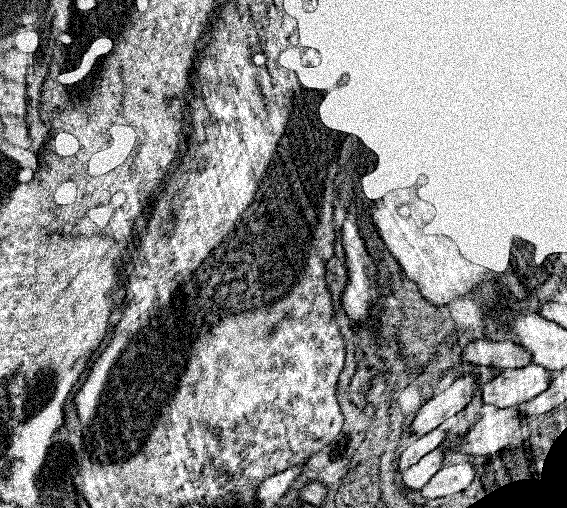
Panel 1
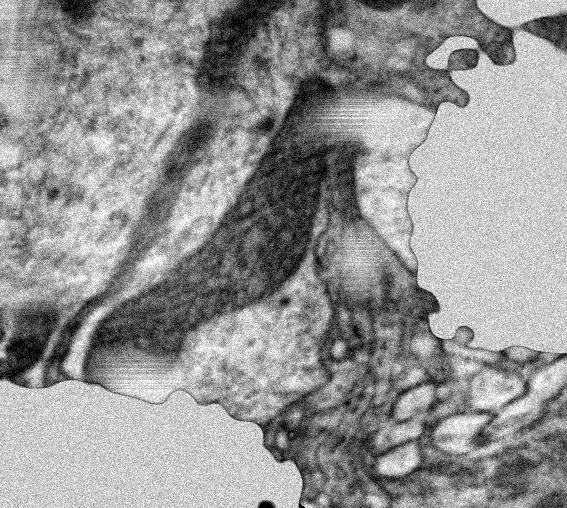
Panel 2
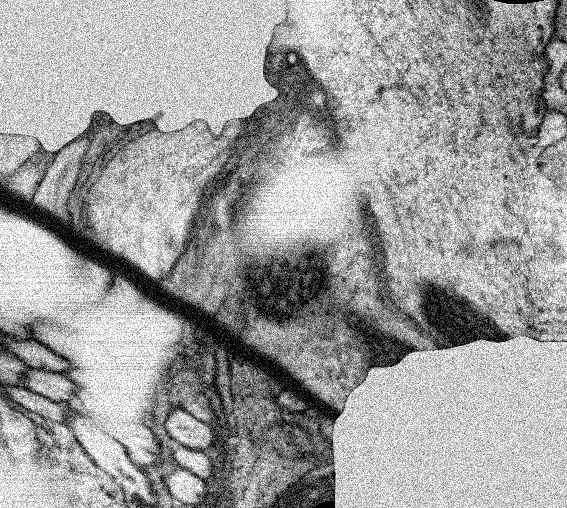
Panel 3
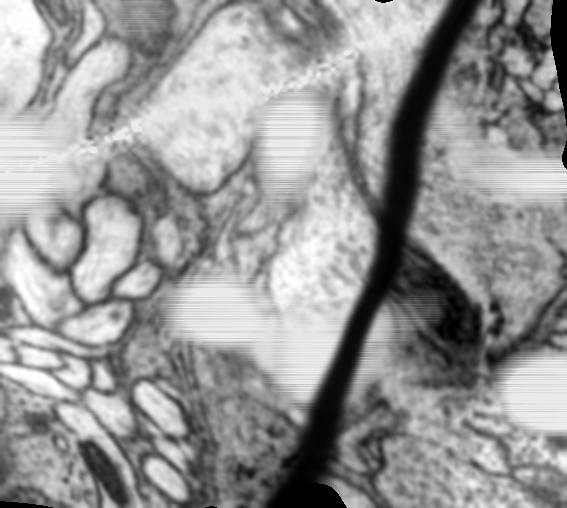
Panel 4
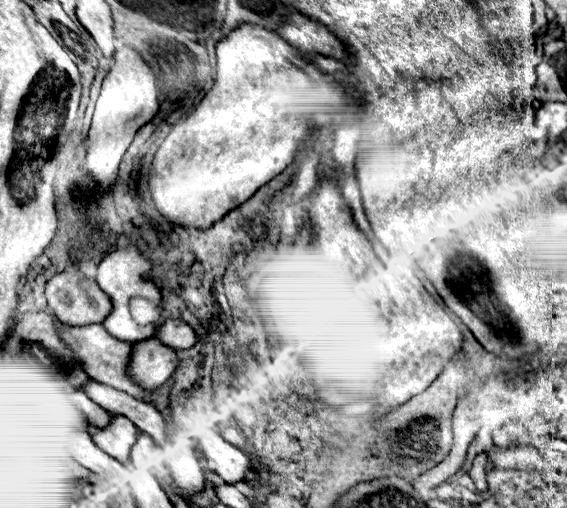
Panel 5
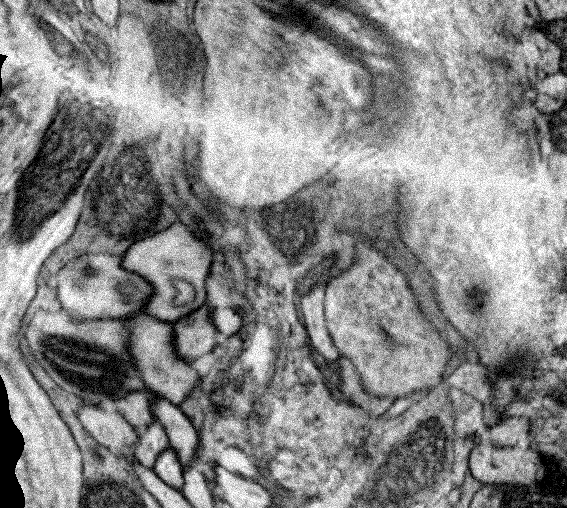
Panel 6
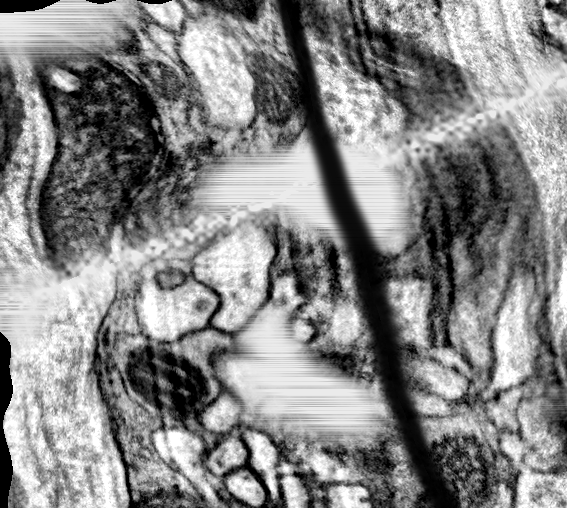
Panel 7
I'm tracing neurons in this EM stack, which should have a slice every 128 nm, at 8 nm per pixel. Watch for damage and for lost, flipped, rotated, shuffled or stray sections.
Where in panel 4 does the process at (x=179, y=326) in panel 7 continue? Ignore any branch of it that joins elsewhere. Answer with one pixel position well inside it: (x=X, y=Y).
(x=57, y=238)

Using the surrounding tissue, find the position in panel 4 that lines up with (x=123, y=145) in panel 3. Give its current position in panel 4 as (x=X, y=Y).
(x=114, y=94)

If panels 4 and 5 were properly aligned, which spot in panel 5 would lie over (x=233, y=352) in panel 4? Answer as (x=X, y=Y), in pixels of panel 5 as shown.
(x=278, y=393)

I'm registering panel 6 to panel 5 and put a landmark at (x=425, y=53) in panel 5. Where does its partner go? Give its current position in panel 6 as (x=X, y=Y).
(x=429, y=33)

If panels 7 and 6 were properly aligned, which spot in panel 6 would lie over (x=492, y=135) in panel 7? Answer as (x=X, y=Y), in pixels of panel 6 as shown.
(x=444, y=133)

